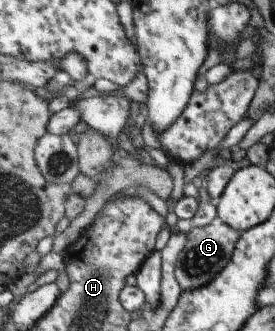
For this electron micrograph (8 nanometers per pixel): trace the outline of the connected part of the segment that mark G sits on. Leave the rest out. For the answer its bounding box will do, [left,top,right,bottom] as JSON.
[176,217,240,290]

